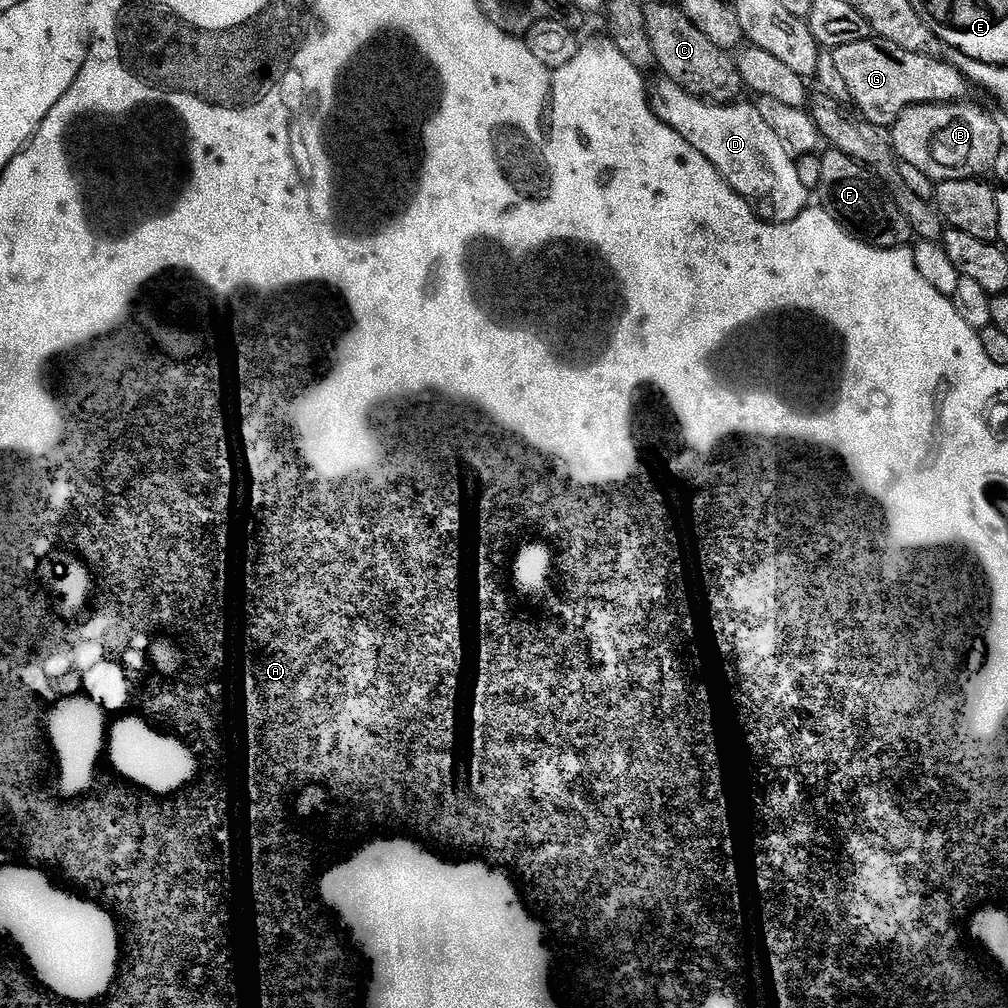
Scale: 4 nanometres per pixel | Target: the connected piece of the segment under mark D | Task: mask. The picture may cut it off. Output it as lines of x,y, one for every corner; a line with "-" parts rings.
660,78
657,82
656,96
654,92
650,103
656,111
657,118
666,126
673,128
682,138
686,138
686,142
690,142
690,146
694,146
698,154
709,160
737,194
749,202
754,202
763,219
773,224
788,224
804,213
809,203
808,192
804,189
804,180
800,177
799,170
796,169
797,161
792,153
786,150
786,146
782,146
778,134
774,134
774,130
766,126
766,118
762,118
755,103
713,104
710,100
700,100
696,96
691,96
682,86
667,78

